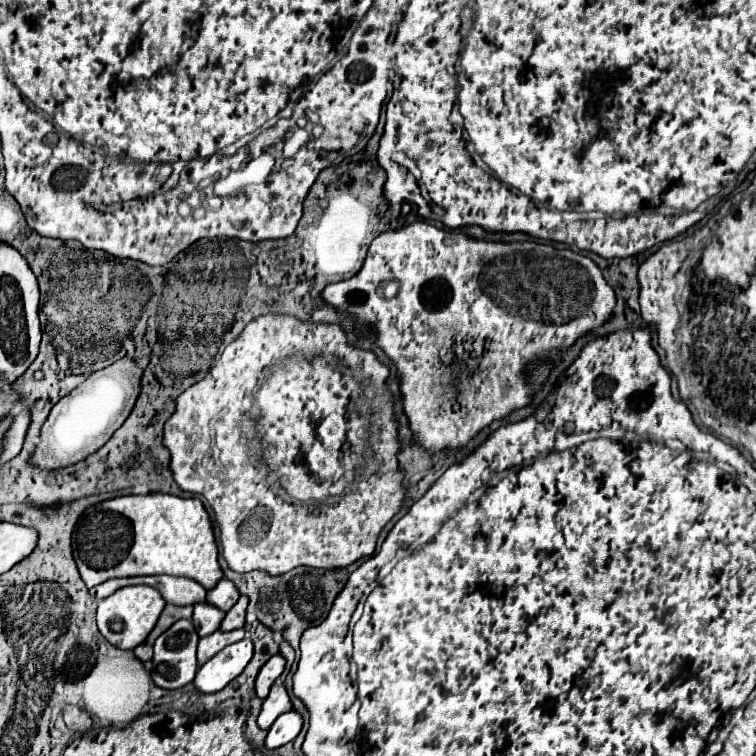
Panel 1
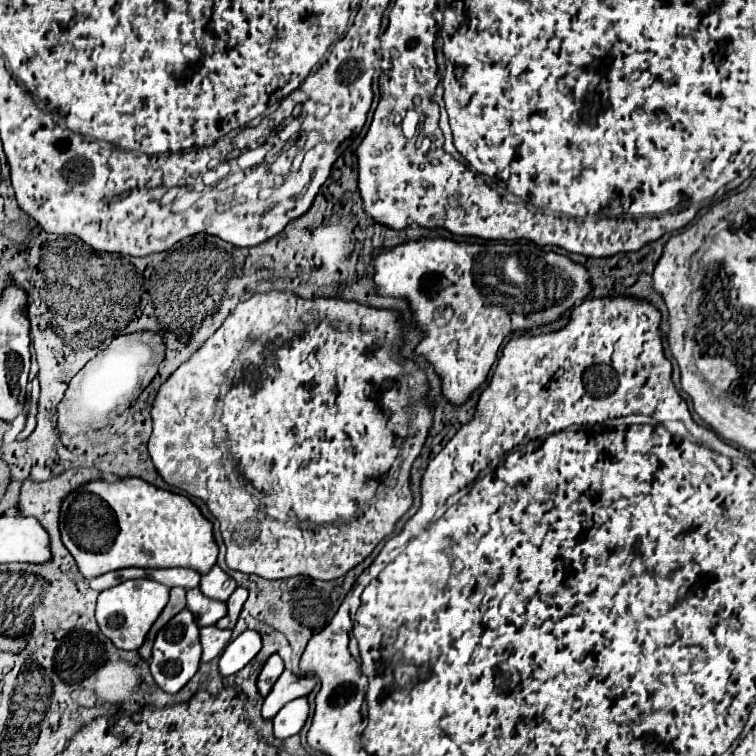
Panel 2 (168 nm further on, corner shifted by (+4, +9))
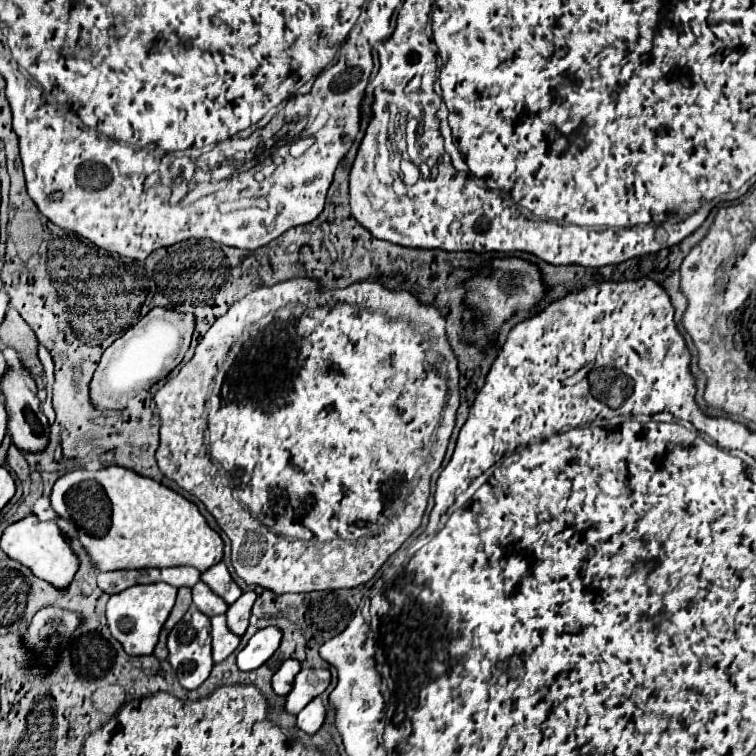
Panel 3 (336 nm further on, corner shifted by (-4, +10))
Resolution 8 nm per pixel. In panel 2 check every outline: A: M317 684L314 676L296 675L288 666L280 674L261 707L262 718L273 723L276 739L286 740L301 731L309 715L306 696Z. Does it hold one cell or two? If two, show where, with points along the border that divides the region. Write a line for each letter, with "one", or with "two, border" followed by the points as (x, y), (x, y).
A: two, border (305, 696), (290, 700), (270, 719)

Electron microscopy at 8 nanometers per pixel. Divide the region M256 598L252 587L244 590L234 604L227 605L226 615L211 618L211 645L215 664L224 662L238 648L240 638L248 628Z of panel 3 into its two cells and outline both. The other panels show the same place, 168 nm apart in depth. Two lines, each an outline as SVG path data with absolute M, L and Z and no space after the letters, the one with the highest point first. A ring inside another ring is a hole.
M252 587L243 591L242 596L234 602L227 605L226 611L228 629L237 636L244 636L251 618L251 611L256 601L257 595L253 592Z
M225 614L211 618L212 652L215 664L224 662L240 644L241 636L228 629Z

